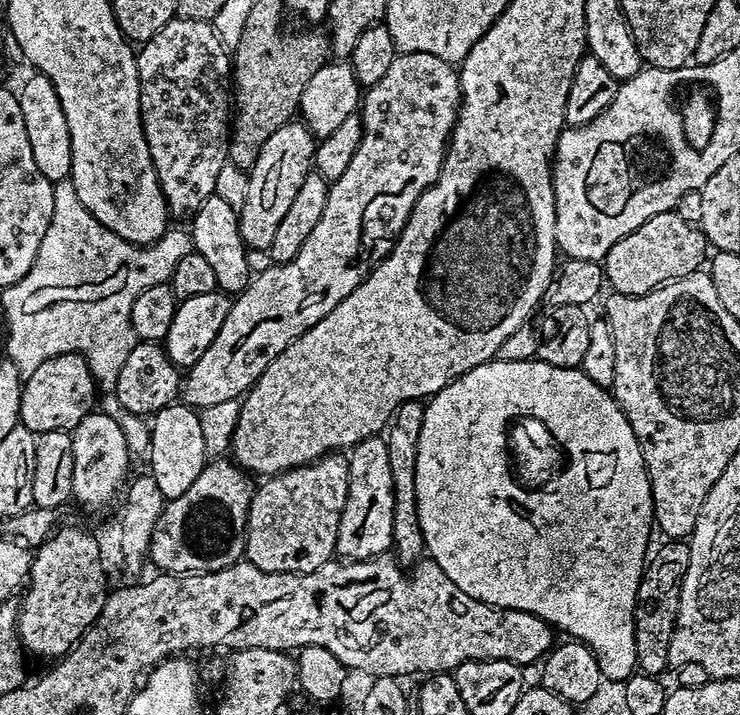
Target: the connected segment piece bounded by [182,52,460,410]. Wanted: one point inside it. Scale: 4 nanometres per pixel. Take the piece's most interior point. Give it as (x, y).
(408, 115)

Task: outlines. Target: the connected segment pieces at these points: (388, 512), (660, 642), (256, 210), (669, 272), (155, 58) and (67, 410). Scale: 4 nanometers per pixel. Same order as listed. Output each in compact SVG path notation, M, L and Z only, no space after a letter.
M377 434L355 444L348 456L348 497L342 510L342 522L338 522L338 538L335 555L350 560L369 560L383 556L392 548L394 534L394 477L390 474L390 453L386 450L384 436Z
M665 539L663 543L664 545L657 552L655 549L651 553L650 559L644 565L644 576L638 586L634 610L636 666L647 676L655 677L669 668L670 638L674 638L680 591L686 574L686 566L690 566L690 550L684 540Z
M303 122L286 123L274 130L270 138L266 138L266 146L262 146L258 162L254 162L254 166L247 173L246 198L238 210L240 237L249 249L271 249L274 234L278 231L282 218L286 218L286 210L290 210L302 182L306 182L308 173L313 171L316 145L317 141L311 130Z
M673 210L654 214L638 230L626 234L610 250L602 261L604 266L604 278L607 287L613 293L621 296L641 296L652 292L669 280L677 280L697 271L704 260L704 251L709 251L710 245L704 238L704 233L699 227L686 218L682 218L679 212Z
M177 18L166 22L154 38L143 41L136 52L140 79L140 117L150 146L150 158L173 217L191 218L214 194L219 171L229 163L228 137L234 115L232 57L209 21Z
M67 352L50 358L34 370L20 389L20 423L30 431L68 432L78 426L83 416L93 411L97 399L96 383L88 369L88 363L76 352Z

